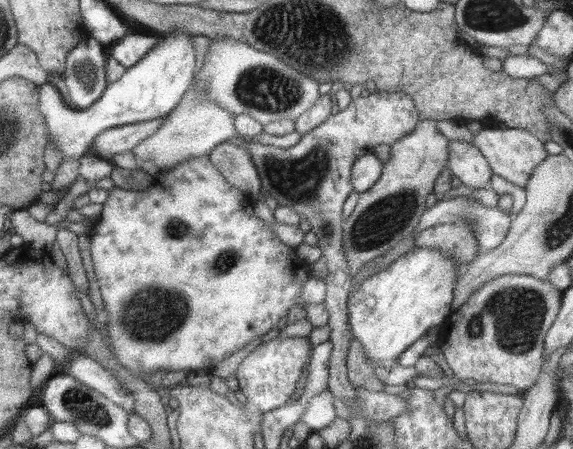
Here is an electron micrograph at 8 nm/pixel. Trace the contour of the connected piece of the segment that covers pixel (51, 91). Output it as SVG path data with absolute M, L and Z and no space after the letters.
M181 30L162 34L159 41L135 65L127 68L121 78L108 83L102 97L88 109L69 105L61 86L52 80L39 87L39 109L47 123L49 143L56 146L63 159L82 158L92 153L94 139L107 129L167 118L194 81L197 50L193 38L192 33Z

